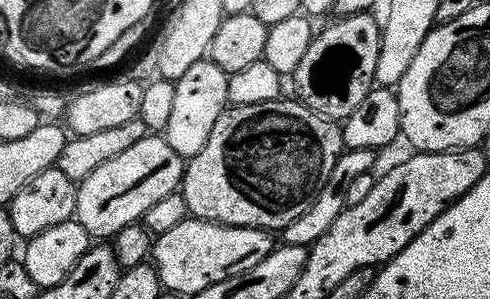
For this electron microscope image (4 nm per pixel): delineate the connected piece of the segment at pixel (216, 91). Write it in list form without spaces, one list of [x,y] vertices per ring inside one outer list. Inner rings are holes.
[[[202,61],[189,68],[186,76],[175,82],[174,104],[170,111],[170,121],[162,131],[162,136],[178,152],[181,158],[192,158],[206,144],[210,132],[214,128],[214,120],[229,105],[228,101],[228,75],[218,68],[218,64]]]

